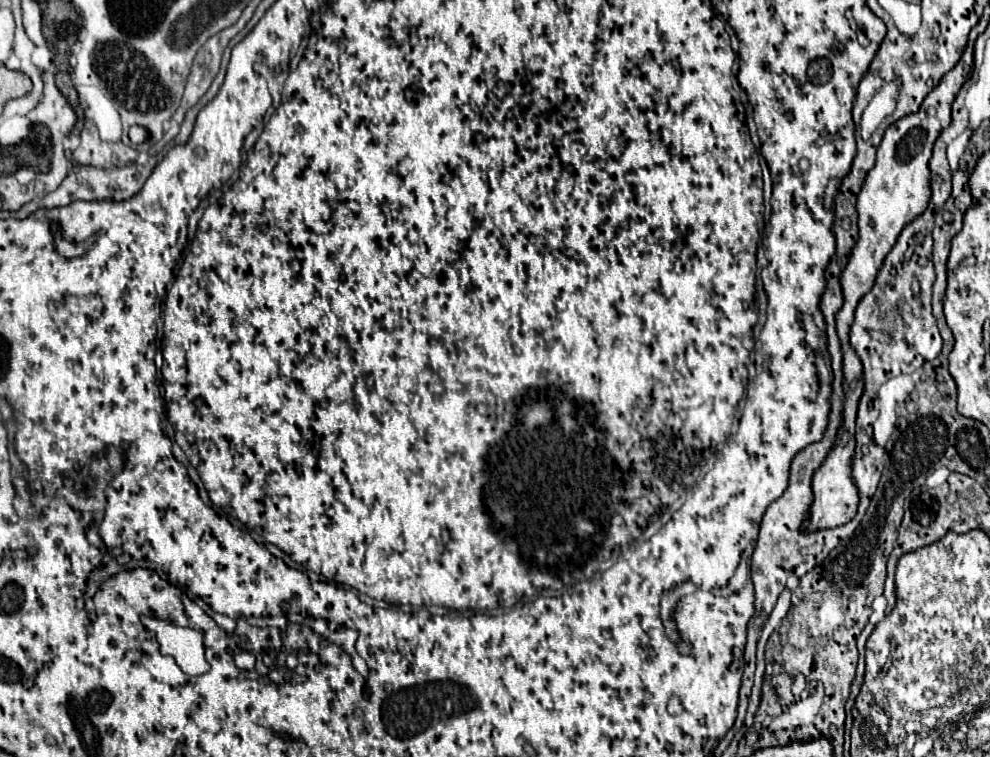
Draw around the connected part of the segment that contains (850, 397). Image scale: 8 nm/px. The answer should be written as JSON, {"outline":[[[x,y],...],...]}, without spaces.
{"outline":[[[861,378],[859,382],[853,382],[855,388],[847,388],[847,410],[845,410],[845,422],[837,436],[837,444],[833,446],[833,452],[825,458],[825,464],[815,472],[813,476],[813,494],[815,500],[811,504],[811,516],[805,522],[805,530],[819,530],[819,528],[835,528],[841,524],[847,524],[857,514],[859,506],[859,492],[851,478],[851,462],[855,456],[855,418],[857,418],[857,398],[861,396]]]}

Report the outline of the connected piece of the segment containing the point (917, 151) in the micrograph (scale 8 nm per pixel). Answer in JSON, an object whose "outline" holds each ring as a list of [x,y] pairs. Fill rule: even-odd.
{"outline":[[[973,42],[967,44],[961,60],[957,66],[947,72],[941,82],[929,92],[923,100],[921,108],[897,122],[893,122],[877,148],[877,162],[865,180],[865,188],[859,192],[857,198],[857,214],[859,214],[859,240],[853,246],[851,258],[847,268],[841,274],[843,298],[863,298],[875,282],[875,276],[893,248],[899,232],[911,220],[915,220],[931,200],[931,172],[929,172],[929,158],[931,148],[943,130],[945,124],[951,122],[951,104],[971,76],[973,70]],[[965,66],[965,76],[963,76]]]}

